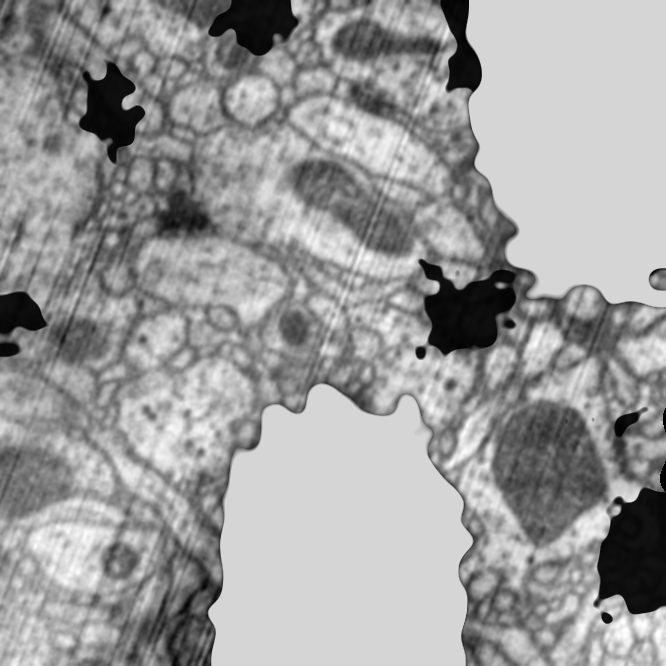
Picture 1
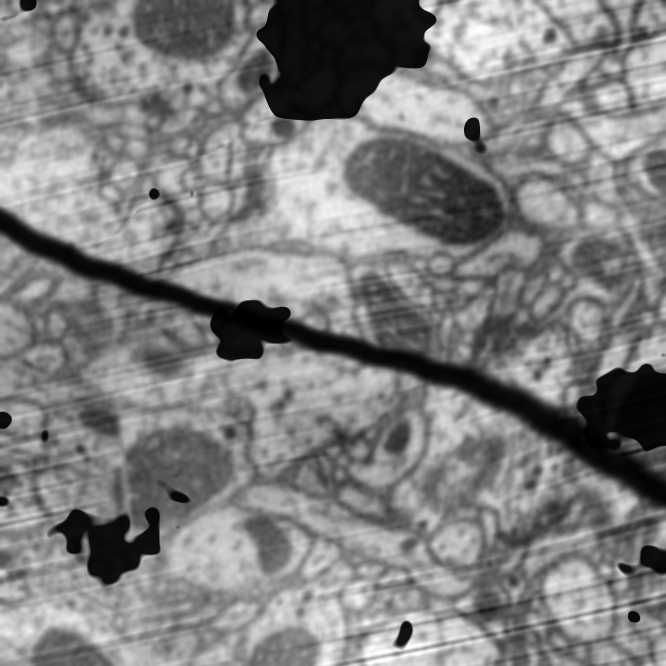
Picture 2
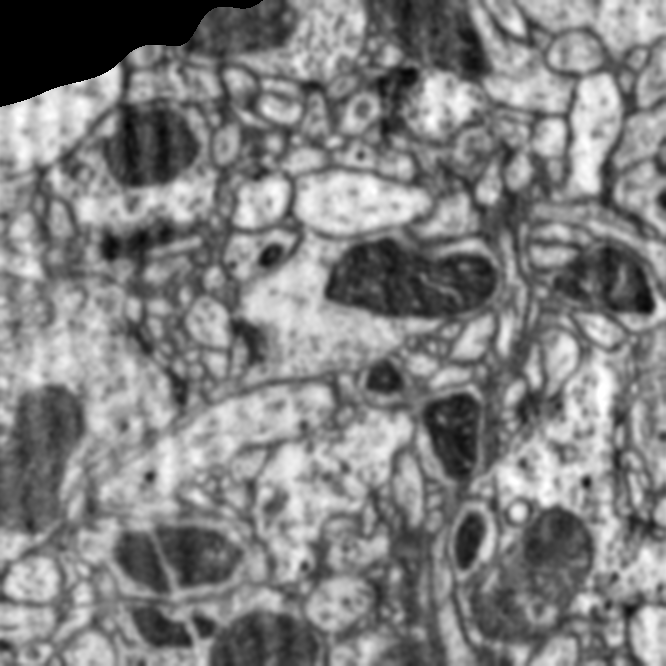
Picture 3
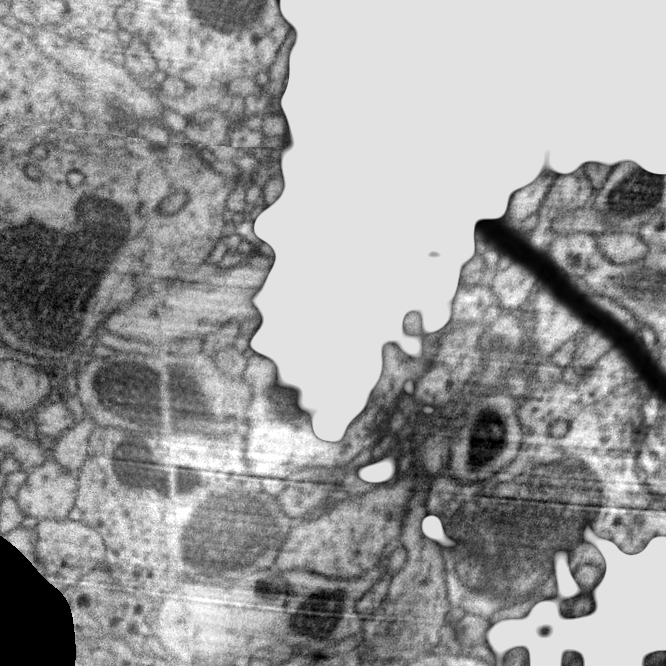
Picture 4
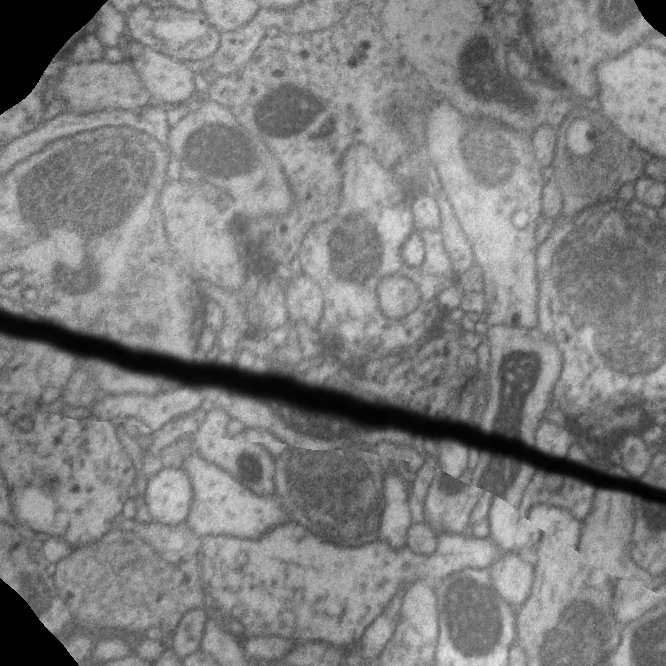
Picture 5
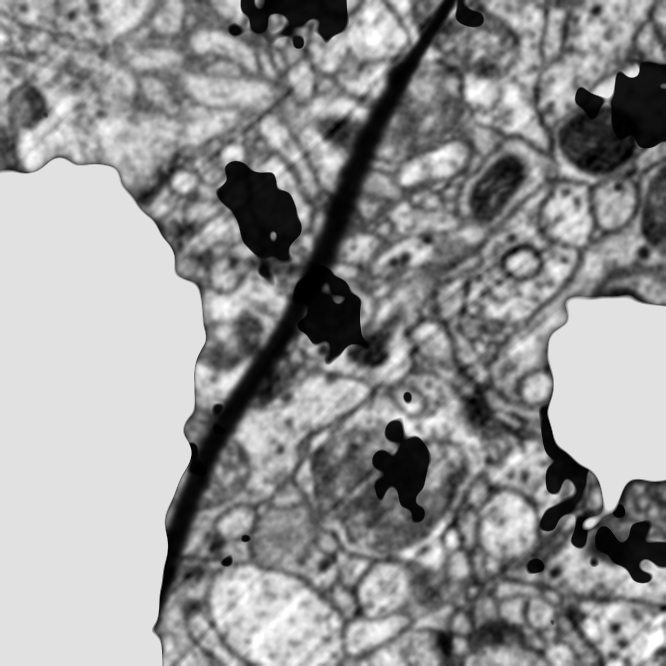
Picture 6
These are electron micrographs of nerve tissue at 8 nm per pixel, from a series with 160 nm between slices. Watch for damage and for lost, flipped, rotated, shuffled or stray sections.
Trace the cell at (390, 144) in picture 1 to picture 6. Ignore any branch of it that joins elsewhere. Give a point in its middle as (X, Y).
(374, 32)

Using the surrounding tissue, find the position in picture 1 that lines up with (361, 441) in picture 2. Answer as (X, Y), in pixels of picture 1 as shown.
(216, 477)

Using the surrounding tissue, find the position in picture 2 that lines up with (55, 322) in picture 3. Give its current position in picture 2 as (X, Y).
(30, 161)

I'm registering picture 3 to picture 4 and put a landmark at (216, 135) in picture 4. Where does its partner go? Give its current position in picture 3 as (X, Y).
(167, 280)

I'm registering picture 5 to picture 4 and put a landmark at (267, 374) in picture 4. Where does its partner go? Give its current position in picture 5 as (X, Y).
(325, 263)

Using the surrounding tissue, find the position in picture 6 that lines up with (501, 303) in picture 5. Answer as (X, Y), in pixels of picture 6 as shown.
(316, 385)

